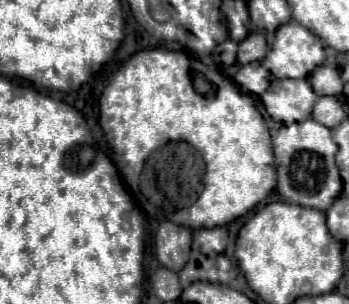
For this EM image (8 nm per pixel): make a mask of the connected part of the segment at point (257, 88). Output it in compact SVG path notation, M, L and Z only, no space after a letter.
M249 63L237 71L235 83L247 93L261 95L271 83L271 73L261 63Z

